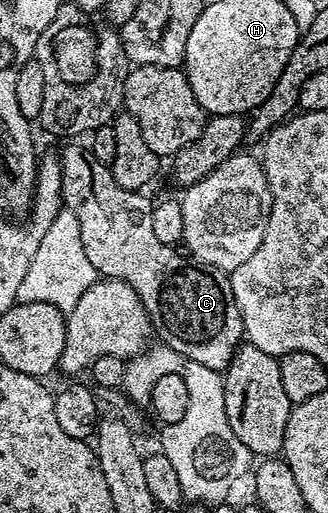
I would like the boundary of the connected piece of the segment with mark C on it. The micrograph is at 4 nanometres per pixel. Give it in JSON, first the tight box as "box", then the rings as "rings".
{"box":[59,141,245,372],"rings":[[[77,141],[70,143],[73,143],[70,147],[59,151],[63,173],[61,202],[64,210],[75,213],[75,218],[79,220],[79,237],[83,237],[83,250],[91,260],[91,265],[95,265],[98,276],[127,281],[127,285],[131,285],[131,289],[139,293],[139,301],[143,301],[149,322],[153,324],[153,335],[161,338],[158,340],[164,346],[170,347],[177,355],[199,361],[199,365],[207,365],[207,369],[224,372],[237,348],[241,346],[245,334],[229,275],[190,261],[174,245],[163,245],[163,241],[159,241],[159,237],[155,237],[155,232],[151,229],[153,203],[148,199],[148,194],[125,191],[123,185],[115,181],[110,164],[100,163],[88,146],[80,147],[77,144],[80,142]]]}

